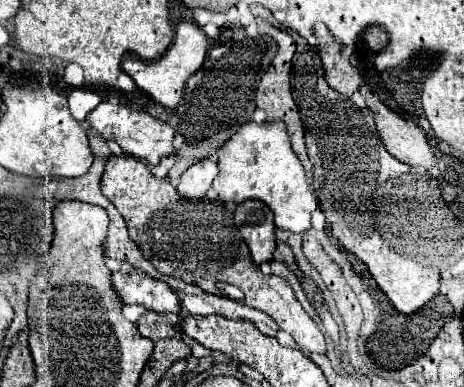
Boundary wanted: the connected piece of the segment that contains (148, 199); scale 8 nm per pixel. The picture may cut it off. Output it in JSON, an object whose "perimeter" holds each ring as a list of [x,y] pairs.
{"perimeter":[[[113,154],[107,160],[101,178],[101,192],[123,216],[129,238],[161,274],[179,280],[183,278],[187,284],[197,284],[209,294],[215,294],[217,280],[235,284],[247,296],[247,306],[269,314],[303,350],[319,354],[325,352],[323,332],[303,310],[289,282],[273,274],[265,276],[259,266],[251,262],[251,252],[233,222],[233,212],[225,208],[225,202],[211,200],[207,196],[201,200],[179,198],[167,178],[153,176],[145,162],[139,162],[129,154]]]}

